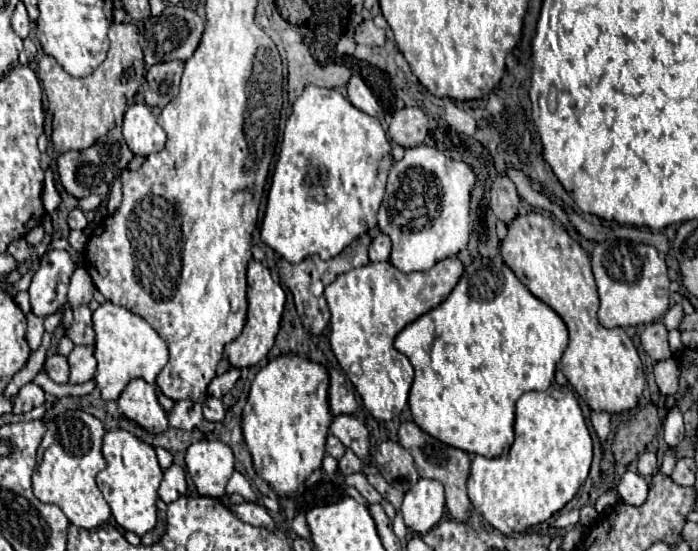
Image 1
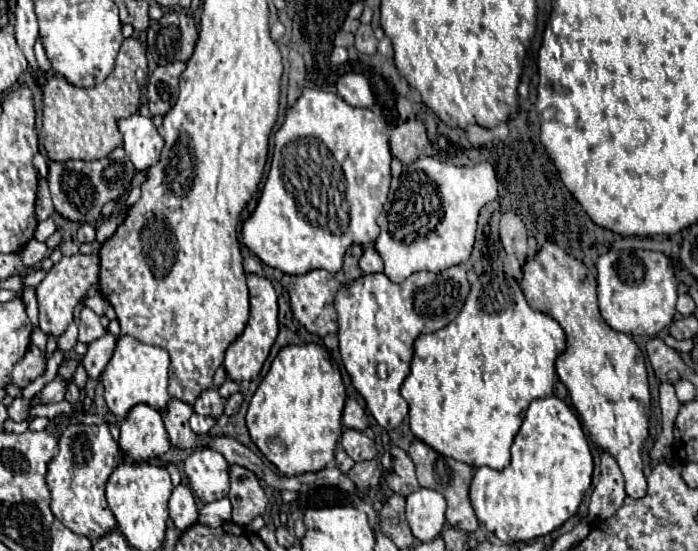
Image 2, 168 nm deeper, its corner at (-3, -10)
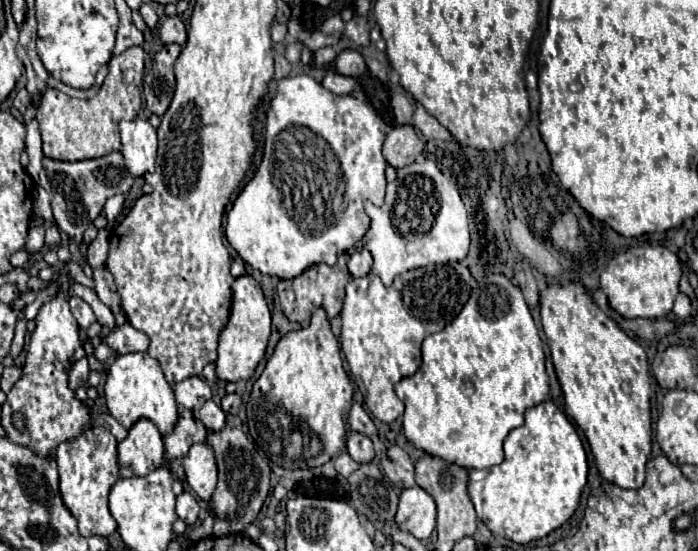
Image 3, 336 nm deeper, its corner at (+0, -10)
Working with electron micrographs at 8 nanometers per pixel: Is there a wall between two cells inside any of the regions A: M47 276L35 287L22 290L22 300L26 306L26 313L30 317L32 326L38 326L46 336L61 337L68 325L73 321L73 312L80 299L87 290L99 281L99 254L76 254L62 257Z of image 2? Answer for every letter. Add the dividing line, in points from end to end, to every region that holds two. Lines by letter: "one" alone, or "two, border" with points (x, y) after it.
A: two, border (36, 289), (37, 307), (38, 325)

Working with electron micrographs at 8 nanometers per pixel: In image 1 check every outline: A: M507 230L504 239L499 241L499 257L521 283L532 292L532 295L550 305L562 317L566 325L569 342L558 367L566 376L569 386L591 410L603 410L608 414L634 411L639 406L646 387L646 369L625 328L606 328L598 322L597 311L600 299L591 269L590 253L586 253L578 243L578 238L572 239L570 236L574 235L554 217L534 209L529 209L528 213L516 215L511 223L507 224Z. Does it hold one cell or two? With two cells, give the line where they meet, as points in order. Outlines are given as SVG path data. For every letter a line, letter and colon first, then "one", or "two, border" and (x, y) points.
A: one

